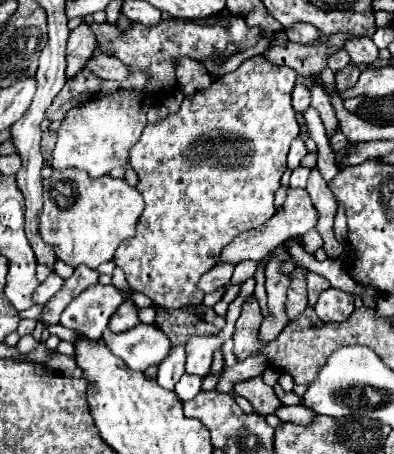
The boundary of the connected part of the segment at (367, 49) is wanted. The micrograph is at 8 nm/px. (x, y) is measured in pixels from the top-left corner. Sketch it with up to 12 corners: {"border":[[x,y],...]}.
{"border":[[348,38],[342,48],[354,64],[374,64],[378,48],[370,38]]}

